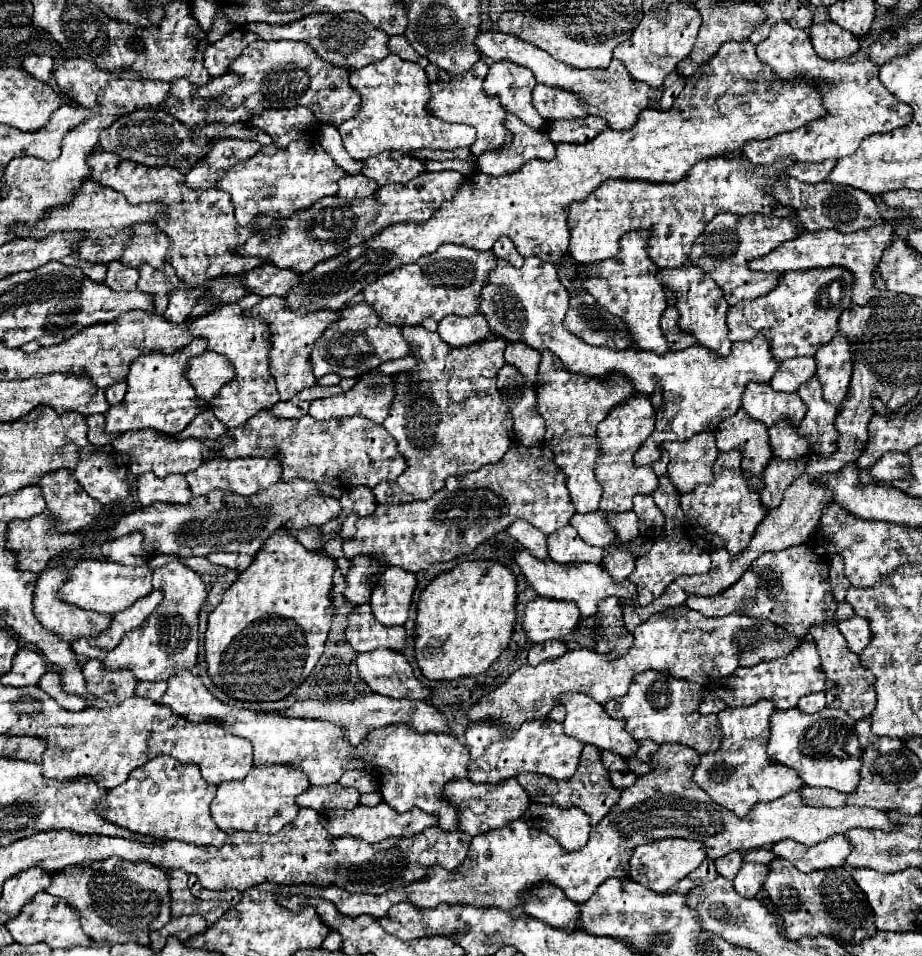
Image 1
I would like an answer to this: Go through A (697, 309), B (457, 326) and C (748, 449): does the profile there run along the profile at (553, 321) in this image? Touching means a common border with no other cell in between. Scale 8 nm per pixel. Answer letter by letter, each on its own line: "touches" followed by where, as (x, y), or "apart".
A: touches (715, 351)
B: touches (486, 319)
C: touches (727, 418)

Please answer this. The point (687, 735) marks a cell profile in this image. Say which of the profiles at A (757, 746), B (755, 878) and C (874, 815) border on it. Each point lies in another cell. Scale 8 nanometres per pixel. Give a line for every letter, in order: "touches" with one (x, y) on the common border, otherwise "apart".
A: touches (721, 737)
B: apart
C: touches (683, 744)

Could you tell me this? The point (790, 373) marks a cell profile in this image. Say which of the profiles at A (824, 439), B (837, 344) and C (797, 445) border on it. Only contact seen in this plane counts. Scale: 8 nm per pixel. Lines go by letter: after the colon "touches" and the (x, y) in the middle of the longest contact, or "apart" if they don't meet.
A: touches (807, 383)
B: touches (816, 365)
C: apart

